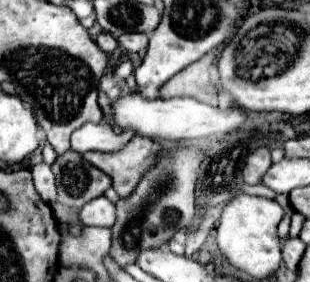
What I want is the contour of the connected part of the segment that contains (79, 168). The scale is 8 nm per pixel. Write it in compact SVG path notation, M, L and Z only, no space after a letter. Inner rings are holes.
M74 151L60 155L52 165L52 171L58 185L58 203L74 211L80 211L84 203L104 195L104 191L112 187L112 181L106 173L94 165L88 165L88 161Z

